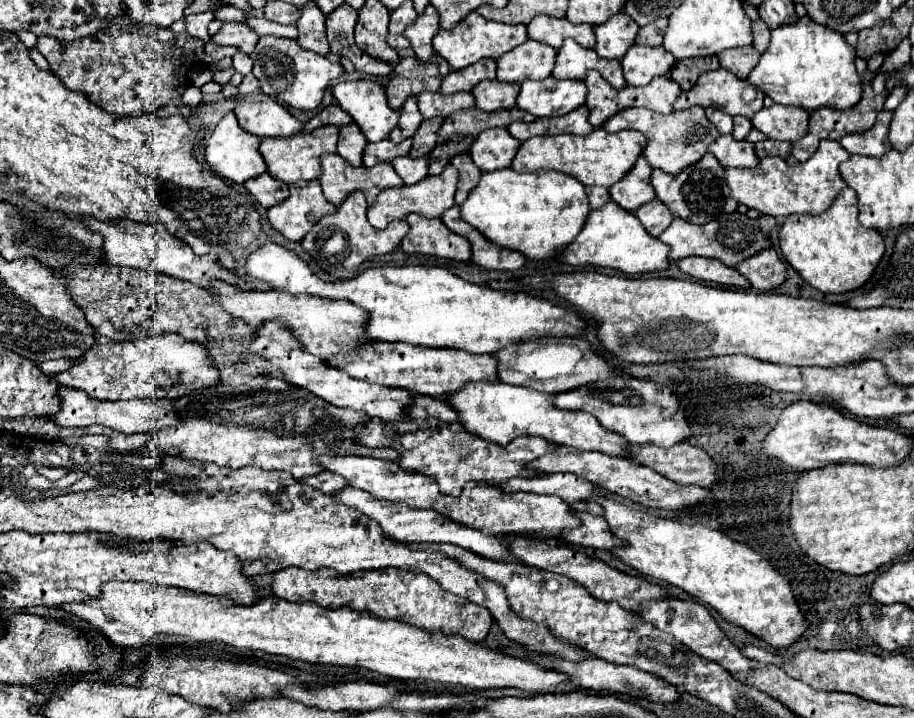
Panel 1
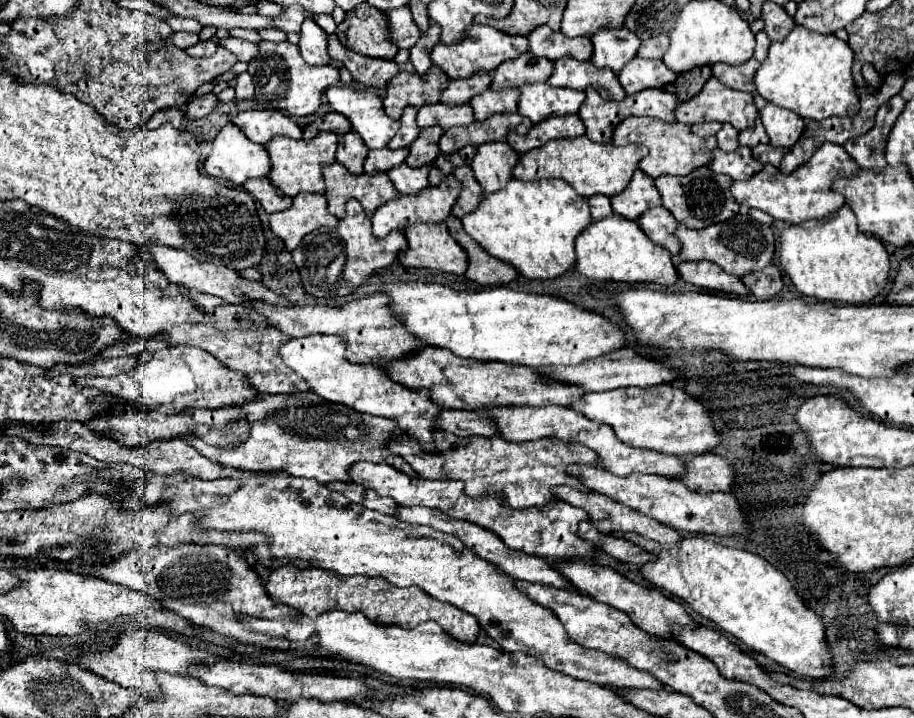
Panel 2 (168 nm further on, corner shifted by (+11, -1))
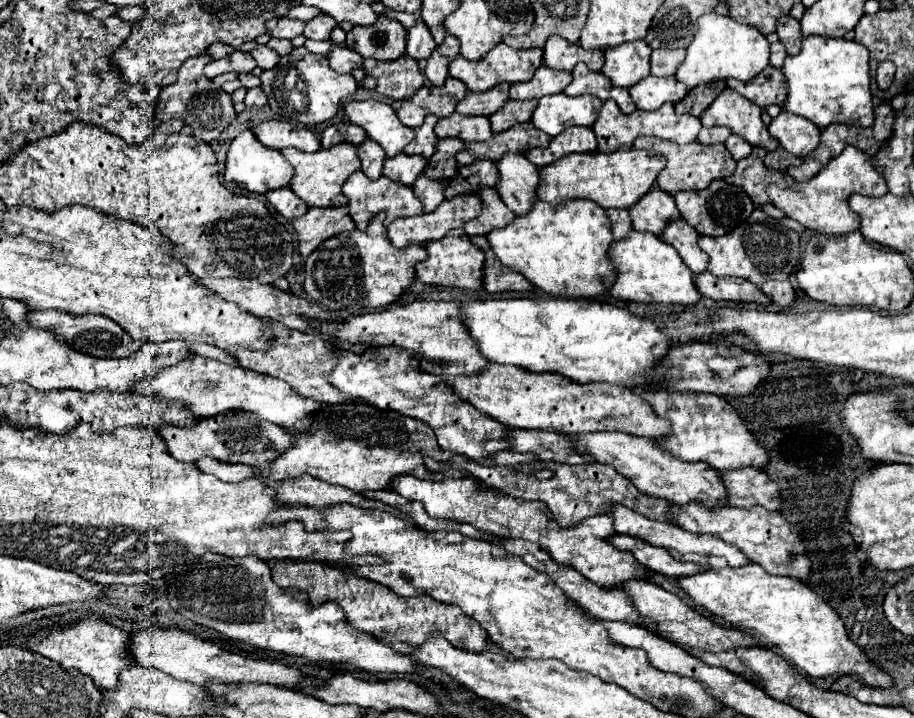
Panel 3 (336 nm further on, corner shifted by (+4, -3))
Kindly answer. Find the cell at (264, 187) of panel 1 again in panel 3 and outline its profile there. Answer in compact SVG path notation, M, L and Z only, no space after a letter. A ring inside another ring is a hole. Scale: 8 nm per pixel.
M282 188L282 190L272 190L266 194L268 202L276 208L278 214L282 214L288 220L294 220L302 214L308 212L308 204L304 200L300 200L290 188Z

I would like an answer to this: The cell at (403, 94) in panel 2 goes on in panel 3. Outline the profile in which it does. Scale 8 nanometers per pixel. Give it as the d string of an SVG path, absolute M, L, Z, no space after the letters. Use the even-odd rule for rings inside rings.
M448 78L444 86L424 86L420 92L416 92L412 98L400 102L398 118L410 126L420 128L426 114L434 114L438 118L446 118L454 112L456 104L464 100L468 88L464 82L456 78Z

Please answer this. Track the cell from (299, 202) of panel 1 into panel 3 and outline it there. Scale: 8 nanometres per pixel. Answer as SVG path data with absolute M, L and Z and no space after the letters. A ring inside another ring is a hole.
M346 206L310 208L304 216L296 218L292 222L292 226L298 234L298 248L304 258L310 256L324 240L328 240L340 232L350 232L356 228Z

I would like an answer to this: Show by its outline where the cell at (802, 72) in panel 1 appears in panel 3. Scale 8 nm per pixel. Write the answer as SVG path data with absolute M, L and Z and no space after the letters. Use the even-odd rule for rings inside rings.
M808 36L798 56L788 56L782 72L786 74L788 100L784 110L812 120L820 130L830 124L872 126L874 104L870 94L870 52L862 44L844 38Z

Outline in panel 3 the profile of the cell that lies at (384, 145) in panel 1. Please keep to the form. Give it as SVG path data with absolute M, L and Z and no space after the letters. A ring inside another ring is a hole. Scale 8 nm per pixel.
M400 154L384 162L384 176L388 176L394 182L412 186L414 180L424 172L424 168L426 168L426 160L422 156Z

